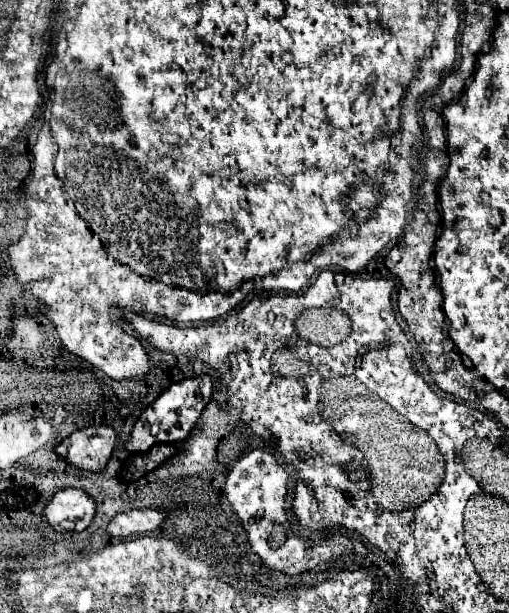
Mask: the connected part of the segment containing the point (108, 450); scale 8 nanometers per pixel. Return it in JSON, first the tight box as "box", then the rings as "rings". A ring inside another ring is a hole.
{"box":[56,425,116,471],"rings":[[[92,425],[66,437],[56,445],[56,453],[80,469],[102,471],[110,461],[114,447],[116,431],[110,425]]]}

